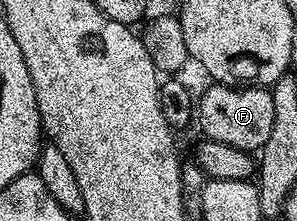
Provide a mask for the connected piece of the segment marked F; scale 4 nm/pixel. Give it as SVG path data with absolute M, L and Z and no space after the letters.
M212 82L197 99L197 123L203 126L202 134L213 141L233 145L242 151L262 152L269 133L273 130L273 97L266 87L226 87L223 83Z

